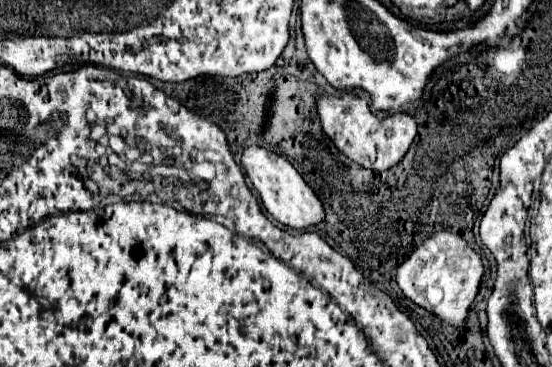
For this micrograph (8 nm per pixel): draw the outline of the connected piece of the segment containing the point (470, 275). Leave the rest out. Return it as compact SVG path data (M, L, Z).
M440 231L428 237L408 255L408 259L396 271L396 283L402 293L418 307L430 311L440 321L446 321L452 327L464 329L468 309L478 295L482 275L484 265L480 255L472 247L468 247L468 243L460 235Z

